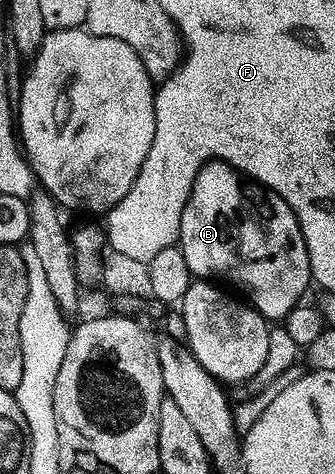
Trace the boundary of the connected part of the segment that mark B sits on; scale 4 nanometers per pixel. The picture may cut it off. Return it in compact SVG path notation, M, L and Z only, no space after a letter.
M211 160L203 165L201 171L191 187L191 193L187 199L185 210L181 214L179 223L179 238L177 246L185 254L185 262L189 265L192 277L195 278L219 278L215 276L228 276L231 280L236 280L243 287L242 295L249 301L251 307L256 308L268 322L286 321L287 316L295 309L296 304L304 299L303 291L306 290L307 284L312 283L311 267L309 266L309 250L305 246L305 238L301 234L301 226L285 198L278 196L273 190L264 188L262 184L255 183L250 178L244 178L232 164L226 164L223 160Z

